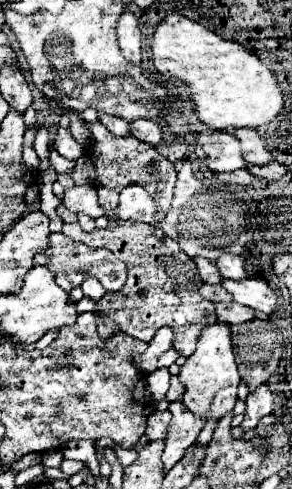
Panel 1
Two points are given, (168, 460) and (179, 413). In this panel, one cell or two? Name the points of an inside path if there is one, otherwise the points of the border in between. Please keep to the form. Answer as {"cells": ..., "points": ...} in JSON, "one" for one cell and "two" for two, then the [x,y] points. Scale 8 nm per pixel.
{"cells":"one","points":[[172,437]]}

